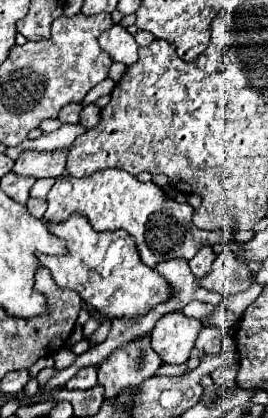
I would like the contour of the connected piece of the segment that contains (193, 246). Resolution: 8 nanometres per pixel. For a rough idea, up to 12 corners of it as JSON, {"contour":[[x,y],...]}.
{"contour":[[123,169],[57,177],[45,219],[125,229],[145,265],[239,245]]}

